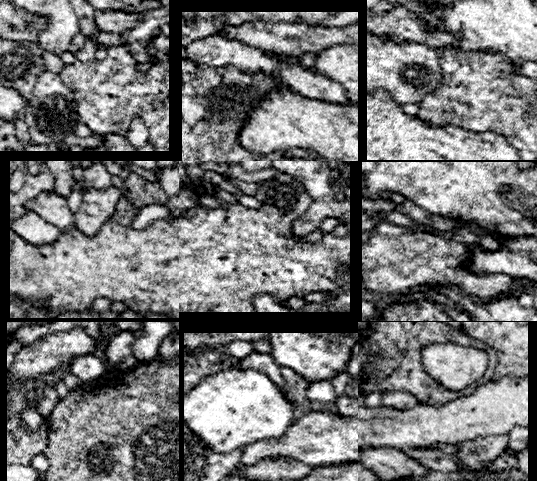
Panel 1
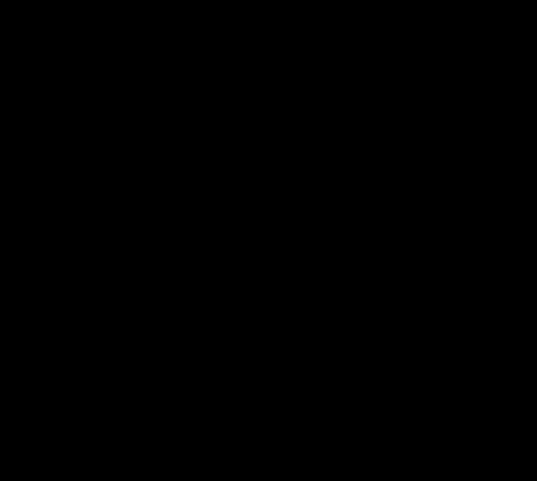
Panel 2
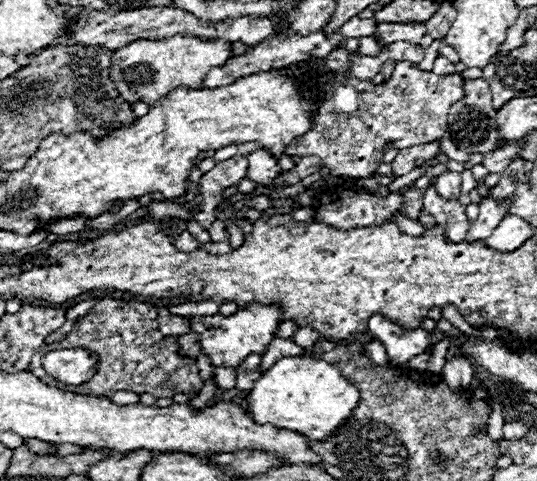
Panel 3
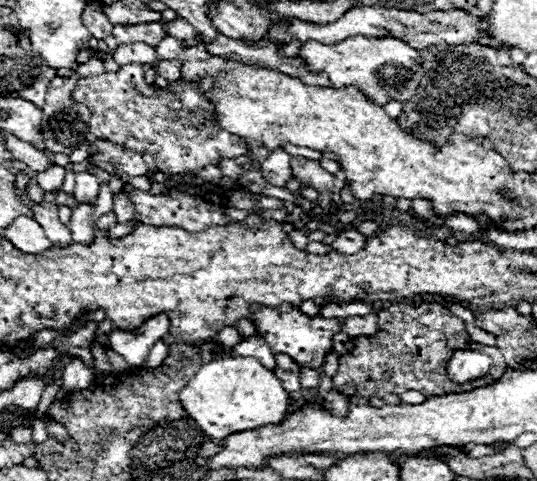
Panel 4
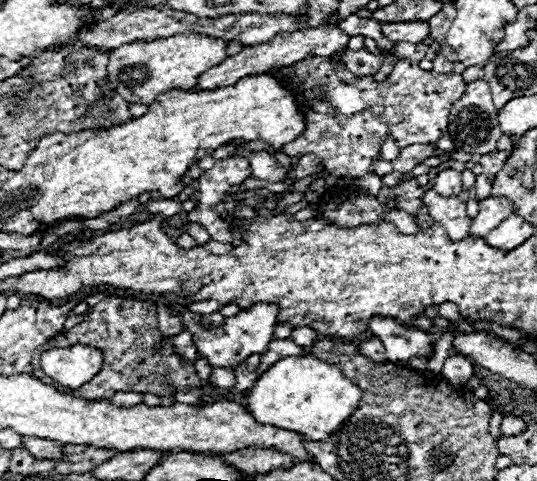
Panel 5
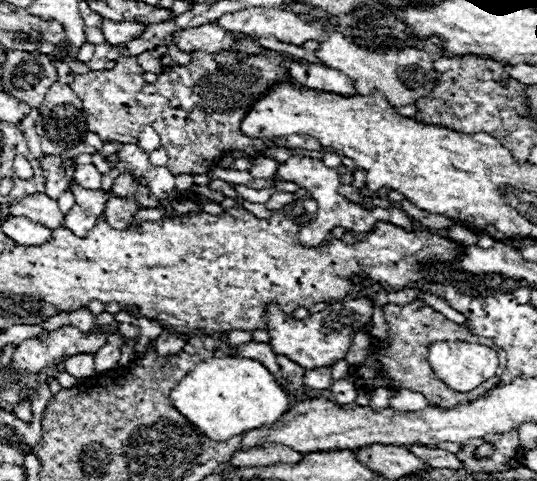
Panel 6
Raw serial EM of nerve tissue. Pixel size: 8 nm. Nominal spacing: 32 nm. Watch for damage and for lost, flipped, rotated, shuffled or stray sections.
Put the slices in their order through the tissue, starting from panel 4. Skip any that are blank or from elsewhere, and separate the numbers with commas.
4, 3, 5, 1, 6

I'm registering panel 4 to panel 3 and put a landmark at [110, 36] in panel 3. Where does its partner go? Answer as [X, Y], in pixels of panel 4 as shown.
[426, 36]

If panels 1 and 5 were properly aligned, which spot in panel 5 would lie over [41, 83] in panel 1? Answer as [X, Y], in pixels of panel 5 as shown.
[485, 93]

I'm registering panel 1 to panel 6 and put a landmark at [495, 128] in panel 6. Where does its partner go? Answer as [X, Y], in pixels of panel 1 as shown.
[503, 127]

